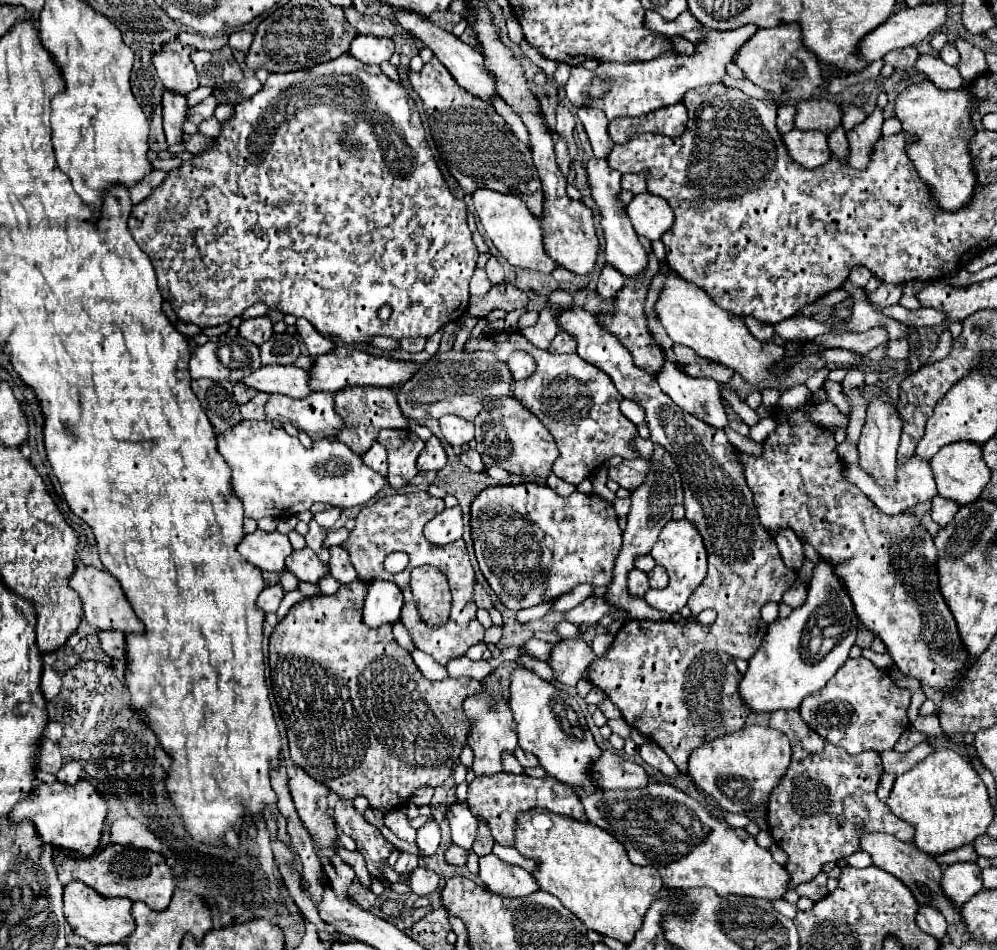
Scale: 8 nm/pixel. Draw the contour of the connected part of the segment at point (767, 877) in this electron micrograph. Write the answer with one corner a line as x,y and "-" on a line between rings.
650,778
650,786
644,790
610,790
610,792
596,792
596,794
584,794
578,790
578,796
584,804
588,820
608,830
616,840
620,840
634,864
640,866
652,866
660,872
666,888
700,888
708,886
718,892
718,896
752,896
762,898
768,902
784,898
790,886
790,874
786,874
784,866
774,862
770,850
760,848
754,842
754,836
750,836
744,828
732,828
722,818
712,816
704,806
700,806
694,798
688,794
676,790
672,784
658,782

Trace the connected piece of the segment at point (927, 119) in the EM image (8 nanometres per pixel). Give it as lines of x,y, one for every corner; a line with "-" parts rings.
932,80
910,84
896,98
896,118
902,122
902,132
916,138
906,146
906,154
912,160
920,180
928,186
932,200
946,212
964,208
974,196
976,170
974,156
970,154
970,140
976,136
970,122
970,110
978,104
974,96
974,80
964,82
956,90
942,90

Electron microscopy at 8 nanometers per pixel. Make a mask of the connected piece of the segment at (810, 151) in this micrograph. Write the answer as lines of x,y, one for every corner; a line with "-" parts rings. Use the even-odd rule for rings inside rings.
794,128
792,132
784,134
784,144
788,146
790,158
806,168
822,166
832,158
828,138
822,132
804,132

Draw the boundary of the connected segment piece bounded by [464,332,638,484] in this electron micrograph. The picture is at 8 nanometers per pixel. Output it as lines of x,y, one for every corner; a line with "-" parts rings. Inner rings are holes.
494,332
486,334
482,338
468,338
464,344
466,352
492,352
502,362
508,360
510,352
524,350
528,352
536,362
538,368
532,374
532,378
526,378
522,382
514,384
514,394
524,400
524,404
542,420
542,424
552,432
560,456
554,462
554,474
570,484
580,484
586,480
602,462
606,462
612,456
636,458
638,454
628,448
628,444
638,436
636,424
632,424
622,412
620,412
620,400
622,396
618,390
614,390
614,384
602,370
596,366
590,366
590,362
584,362
578,358
578,354
550,354
548,350
540,350
532,346
528,338
524,338
520,332

